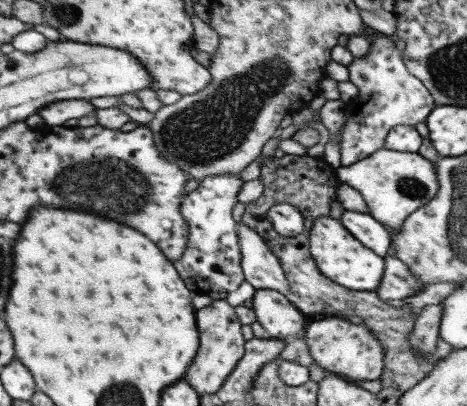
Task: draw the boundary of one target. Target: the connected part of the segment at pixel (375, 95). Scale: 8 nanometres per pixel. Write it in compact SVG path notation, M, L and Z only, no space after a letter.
M372 32L372 42L367 53L360 58L353 57L348 64L348 81L357 87L356 102L359 104L357 111L348 113L347 121L340 126L338 135L339 163L341 166L348 166L358 162L362 158L370 156L372 152L383 147L387 132L396 125L413 126L418 122L424 122L428 114L435 108L436 104L425 86L408 72L407 66L401 58L401 52L394 47L394 38L388 35Z

